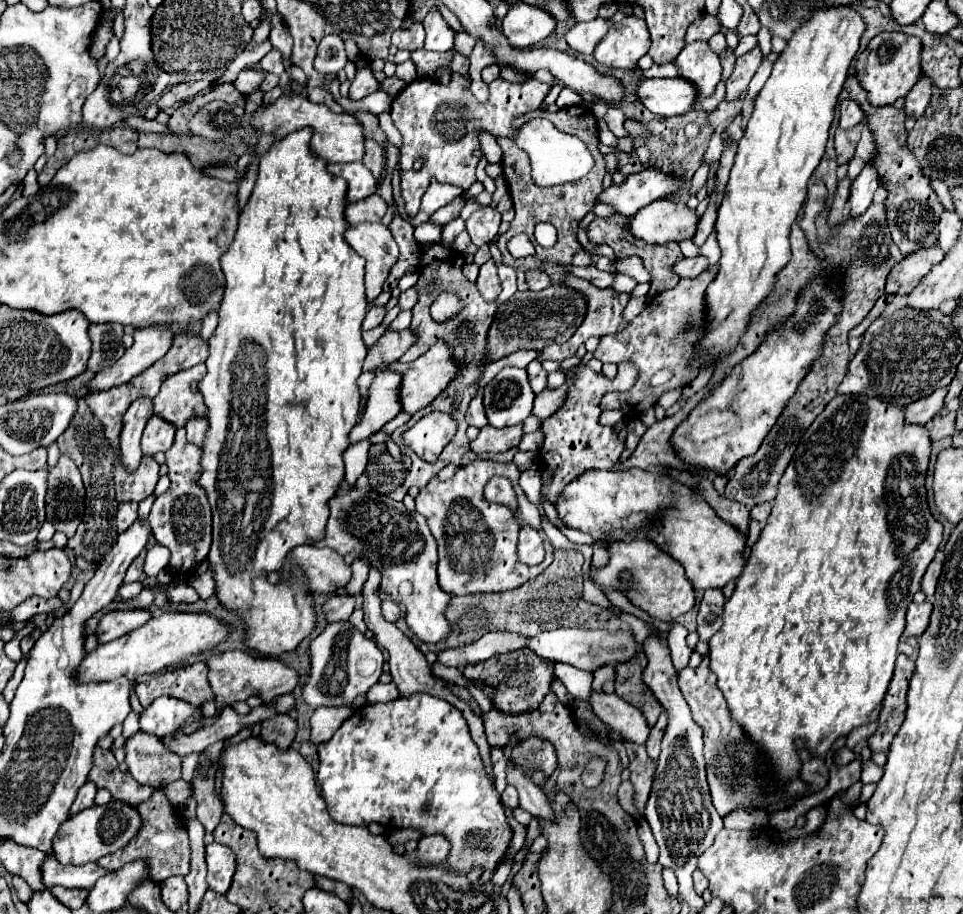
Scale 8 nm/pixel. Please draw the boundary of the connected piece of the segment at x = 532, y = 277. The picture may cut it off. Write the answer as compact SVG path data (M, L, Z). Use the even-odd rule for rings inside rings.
M526 271L526 283L530 291L540 291L544 287L552 287L552 279L548 279L548 275L544 275L544 271Z

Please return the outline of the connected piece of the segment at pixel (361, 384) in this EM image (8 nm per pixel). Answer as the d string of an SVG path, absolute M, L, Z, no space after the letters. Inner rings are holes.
M368 371L368 373L362 373L360 379L358 379L358 391L360 391L360 415L364 413L364 399L368 399L368 387L374 379L374 371Z

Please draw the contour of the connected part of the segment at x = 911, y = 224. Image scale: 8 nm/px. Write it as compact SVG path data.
M848 75L844 89L840 93L840 99L854 99L862 105L866 113L866 123L870 131L874 133L878 155L874 157L874 165L880 173L880 181L888 187L888 199L886 199L886 211L888 211L888 227L892 233L894 243L902 251L902 255L910 255L912 251L918 251L920 247L934 247L938 243L938 223L942 215L942 203L936 195L936 191L930 185L930 179L922 175L922 169L914 155L906 149L906 129L904 129L904 109L896 109L894 105L888 107L872 107L868 103L868 93L860 87L860 83Z

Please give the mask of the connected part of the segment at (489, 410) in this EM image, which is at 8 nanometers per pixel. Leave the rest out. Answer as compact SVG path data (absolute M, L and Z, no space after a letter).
M504 367L484 387L484 409L492 427L508 427L522 423L534 403L526 369Z

